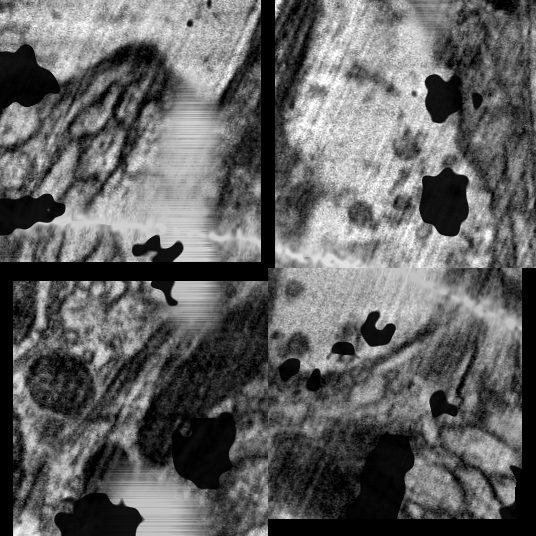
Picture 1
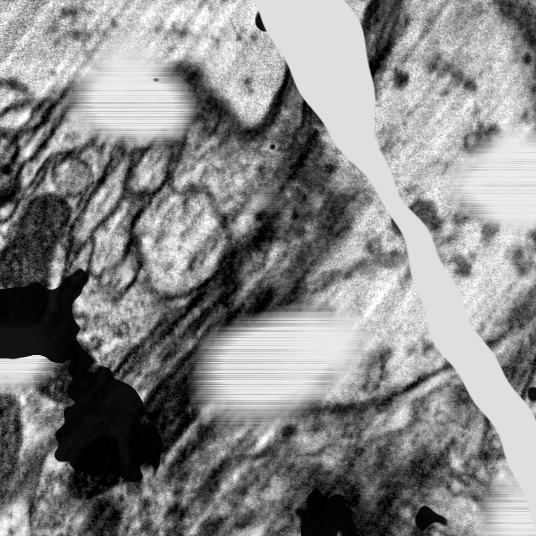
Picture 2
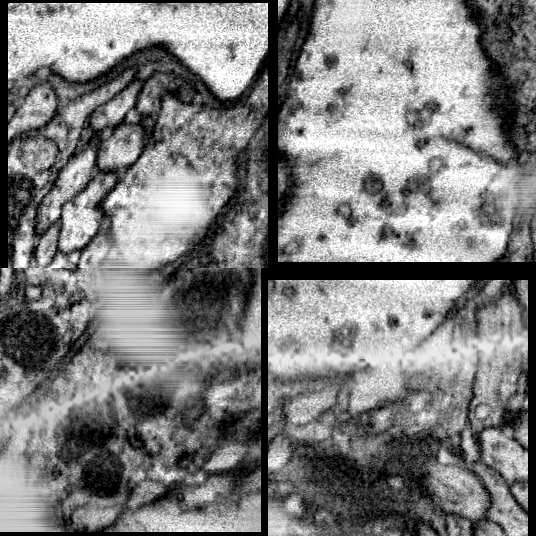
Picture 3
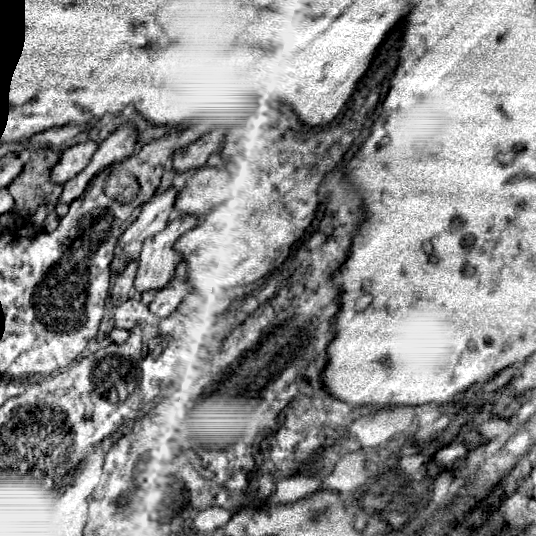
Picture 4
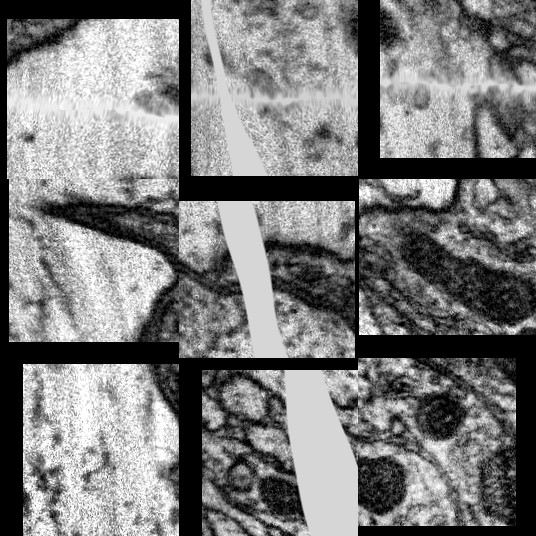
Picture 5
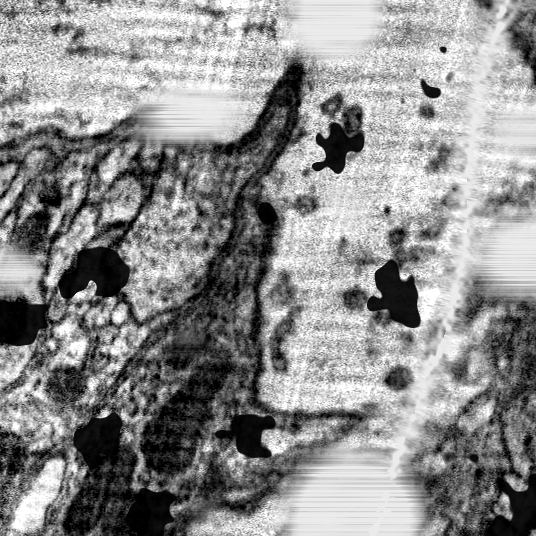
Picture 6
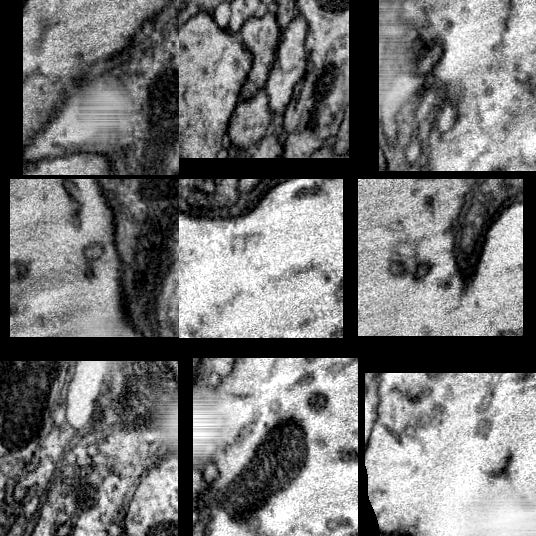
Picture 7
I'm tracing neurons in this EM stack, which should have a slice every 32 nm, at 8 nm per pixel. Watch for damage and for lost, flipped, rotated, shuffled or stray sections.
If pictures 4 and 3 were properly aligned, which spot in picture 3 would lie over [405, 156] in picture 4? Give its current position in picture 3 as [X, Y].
[318, 121]

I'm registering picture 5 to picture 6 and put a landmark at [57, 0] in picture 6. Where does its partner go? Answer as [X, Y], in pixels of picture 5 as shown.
[59, 474]

